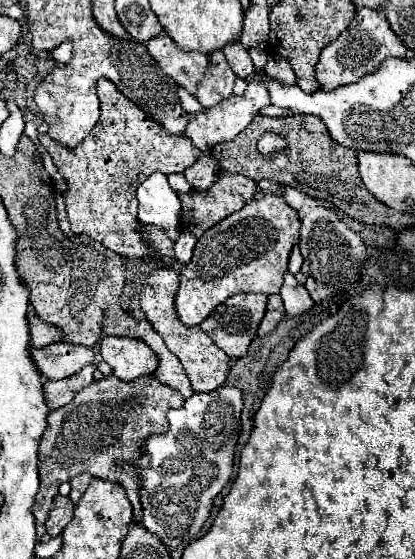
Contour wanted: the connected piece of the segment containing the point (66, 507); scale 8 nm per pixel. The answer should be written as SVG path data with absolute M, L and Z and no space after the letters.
M58 494L58 496L54 498L50 516L48 516L48 520L46 520L46 532L48 532L50 536L60 536L62 530L64 530L64 526L72 520L72 510L74 510L72 500Z

